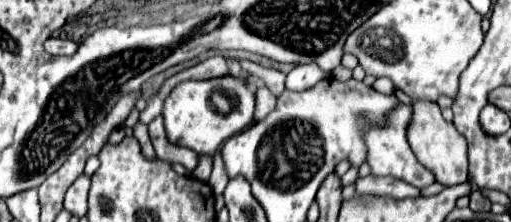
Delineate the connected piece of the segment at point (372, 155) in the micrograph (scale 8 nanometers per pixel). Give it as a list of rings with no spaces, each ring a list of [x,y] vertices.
[[[399,104],[395,108],[395,112],[391,114],[391,120],[389,120],[387,128],[373,128],[373,130],[369,130],[365,134],[365,142],[367,142],[367,148],[369,148],[367,162],[369,162],[369,166],[373,170],[373,176],[387,176],[389,174],[393,178],[401,178],[401,180],[409,182],[411,186],[425,188],[425,186],[433,184],[435,180],[433,180],[433,174],[423,164],[419,164],[413,150],[409,148],[407,126],[409,126],[409,120],[411,120],[411,112],[413,112],[411,106]]]

